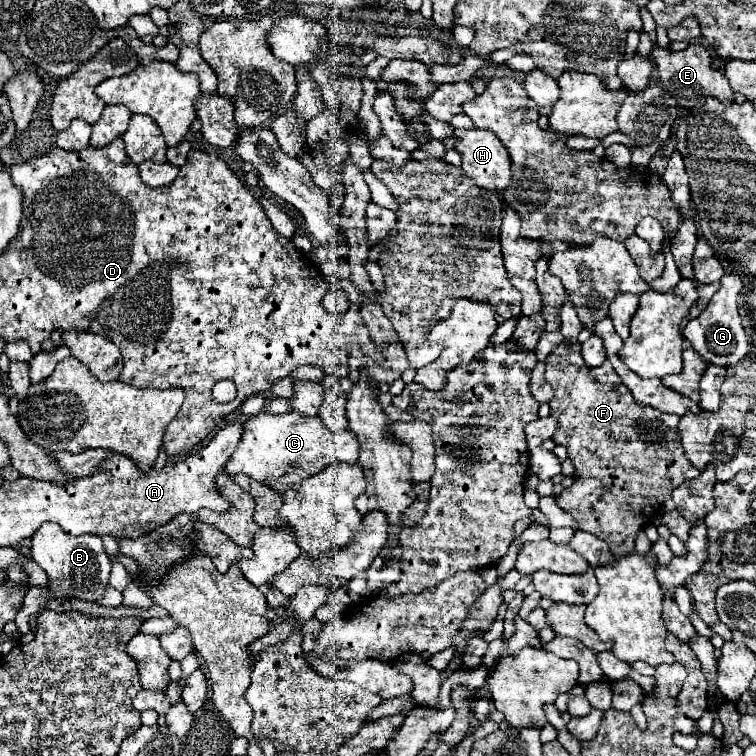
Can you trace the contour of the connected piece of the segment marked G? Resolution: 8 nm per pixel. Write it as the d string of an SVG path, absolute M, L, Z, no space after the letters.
M724 274L720 280L720 290L712 296L708 306L700 312L698 318L692 318L688 326L684 328L684 338L692 344L692 348L702 356L704 362L716 364L716 366L732 366L740 362L750 348L750 338L742 326L740 318L740 292L742 292L742 280L736 274Z

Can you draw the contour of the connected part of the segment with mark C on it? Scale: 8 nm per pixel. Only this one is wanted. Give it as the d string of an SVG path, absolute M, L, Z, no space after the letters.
M260 412L246 422L246 430L242 434L240 446L232 454L226 472L230 476L244 472L262 484L270 484L270 488L284 494L292 484L320 472L324 466L334 462L354 464L358 460L358 438L350 430L330 432L318 416L302 416L298 412L288 414L266 414Z

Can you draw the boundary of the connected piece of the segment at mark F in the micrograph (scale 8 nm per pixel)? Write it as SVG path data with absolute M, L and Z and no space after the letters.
M562 342L558 344L552 354L544 360L546 372L544 378L554 388L554 396L549 402L550 414L558 418L558 434L554 440L568 448L568 456L574 460L576 466L576 484L566 488L558 498L556 504L568 512L580 530L592 532L594 536L602 538L614 558L622 554L630 554L634 550L634 538L638 530L650 524L656 514L660 512L662 504L670 498L672 490L680 486L682 480L694 478L700 472L688 462L686 452L678 438L678 416L670 416L658 412L654 408L642 408L634 402L630 390L622 384L614 368L604 362L598 368L590 368L582 362L580 344L576 342Z

